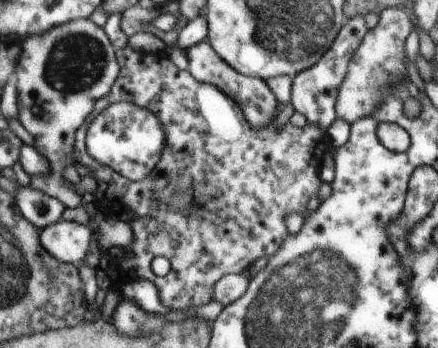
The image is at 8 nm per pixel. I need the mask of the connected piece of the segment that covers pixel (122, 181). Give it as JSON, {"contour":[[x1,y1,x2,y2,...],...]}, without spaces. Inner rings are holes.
{"contour":[[126,47,116,50,116,58,120,67,119,77,112,85,111,92,109,92,107,96,103,96,100,100,97,100,93,112,89,114,90,118,79,128,79,130,77,130,77,132,75,132,75,150,73,150,73,158,77,160,77,166,85,166,85,168,89,168,89,170,91,170,90,176,95,178,101,188,99,192,94,195,95,208,99,213,109,215,110,211,112,211,114,215,119,216,122,212,127,211,133,214,133,221,128,222,128,224,133,228,135,238,133,238,133,244,124,249,123,260,118,263,114,263,116,272,118,273,118,279,116,279,114,283,116,283,116,285,120,285,120,283,123,284,128,280,149,280,149,282,153,282,153,284,157,286,160,302,164,306,167,306,167,308,170,308,173,311,192,311,194,307,206,305,211,302,215,284,221,280,223,276,228,276,229,274,242,274,245,270,249,269,256,260,259,260,259,258,271,258,273,254,277,254,277,252,279,252,281,244,283,244,287,239,287,236,289,236,287,226,285,226,285,216,287,216,287,214,293,214,293,212,297,212,297,214,302,215,305,214,309,200,314,196,318,196,321,184,323,183,319,178,319,166,322,164,322,160,328,152,331,144,330,136,328,135,328,132,323,132,321,128,317,128,317,124,307,124,306,126,303,126,303,128,296,128,293,124,287,123,286,126,283,126,283,128,279,130,279,128,275,128,274,122,271,122,269,126,265,126,265,128,261,128,261,130,253,130,253,128,249,128,249,122,245,122,245,116,243,116,241,108,239,108,235,100,232,100,227,96,227,94,225,94,225,92,219,90,217,86,197,82,187,69,181,70,177,68,165,53,145,53],[118,101,133,102,133,104,137,104,137,106,145,106,145,108,149,108,149,112,153,112,157,120,161,122,161,125,165,126,166,147,163,151,163,157,159,160,156,168,153,168,153,171,149,176,143,180,128,180,121,174,115,172,113,168,109,168,109,166,104,166,101,162,97,162,95,158,92,158,87,153,86,133,88,132,91,120,99,116,101,112,104,112,105,108,108,108,111,104,116,104],[179,182,183,182,183,184,185,184,185,182,187,182,187,184,191,182,191,186,193,186,195,190,199,190,199,192,203,192,203,194,207,196,205,210,211,210,211,212,209,212,209,214,199,214,199,216,195,216,195,224,193,224,193,216,181,216,181,214,177,214,177,212,175,212,175,208,173,208,171,198,173,198,173,192,179,188,179,186,177,186],[165,230,171,230,171,242,173,242,174,237,176,237,177,245,156,246,152,244,151,246,151,242,153,242,155,238,149,238,149,236,157,236,157,240,167,240,167,238,165,238],[156,256,165,257,171,262,171,271,165,276,155,276,151,269,152,260]]}

